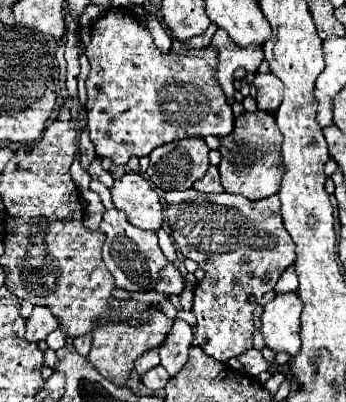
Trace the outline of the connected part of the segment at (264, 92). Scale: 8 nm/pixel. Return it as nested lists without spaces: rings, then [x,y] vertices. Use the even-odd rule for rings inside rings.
[[[255,75],[253,85],[257,87],[257,107],[261,111],[271,113],[271,109],[277,109],[283,101],[283,83],[273,75]]]

